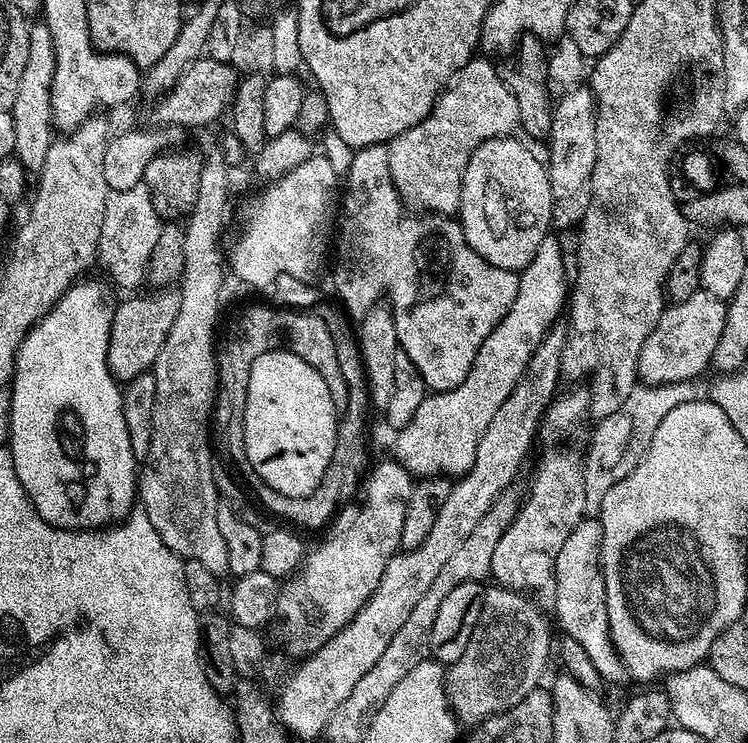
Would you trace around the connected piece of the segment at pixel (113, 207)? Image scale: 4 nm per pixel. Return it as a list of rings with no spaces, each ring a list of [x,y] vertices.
[[[136,182],[128,186],[126,190],[111,189],[107,196],[106,213],[103,215],[102,234],[97,244],[97,255],[101,265],[104,264],[109,274],[113,277],[111,283],[126,290],[135,291],[140,284],[143,285],[147,277],[150,254],[153,253],[154,245],[158,242],[163,223],[160,216],[154,210],[153,200],[150,198],[149,188],[143,182]]]

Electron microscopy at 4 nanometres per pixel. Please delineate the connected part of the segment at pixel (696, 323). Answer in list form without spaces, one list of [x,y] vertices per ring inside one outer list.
[[[703,290],[690,294],[686,302],[665,307],[664,313],[658,318],[658,326],[654,326],[650,338],[646,338],[642,352],[638,354],[637,377],[646,384],[669,384],[700,378],[704,371],[709,371],[714,350],[718,350],[722,326],[726,326],[727,313],[728,306],[725,301],[714,298],[714,294]]]

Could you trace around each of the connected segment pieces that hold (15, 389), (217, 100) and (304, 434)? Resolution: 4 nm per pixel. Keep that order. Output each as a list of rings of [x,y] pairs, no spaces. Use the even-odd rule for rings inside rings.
[[[81,279],[65,290],[56,307],[28,331],[20,343],[16,373],[10,381],[10,451],[18,482],[22,482],[22,490],[26,490],[46,522],[55,528],[73,530],[103,528],[119,522],[138,500],[138,461],[130,446],[130,434],[126,434],[126,418],[122,414],[124,393],[108,369],[113,289],[107,283],[95,284],[88,279]]]
[[[201,58],[193,62],[172,89],[161,96],[151,106],[151,123],[156,126],[171,126],[181,130],[200,128],[203,124],[212,124],[220,115],[225,115],[232,103],[241,73],[236,73],[229,62],[218,62]]]
[[[286,351],[268,352],[254,359],[254,364],[250,366],[249,390],[246,394],[244,410],[244,456],[248,459],[248,468],[256,472],[258,478],[262,478],[262,482],[266,482],[266,486],[270,486],[273,492],[281,492],[283,495],[297,498],[309,495],[318,486],[321,477],[326,476],[327,464],[334,455],[337,423],[338,407],[328,396],[326,383],[320,379],[314,366],[304,364],[301,358]]]

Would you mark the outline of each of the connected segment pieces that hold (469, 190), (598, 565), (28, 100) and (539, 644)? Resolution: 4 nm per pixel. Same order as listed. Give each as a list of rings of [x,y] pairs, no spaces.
[[[499,136],[482,142],[482,146],[478,146],[474,154],[470,154],[470,162],[462,178],[458,219],[466,242],[478,255],[486,258],[486,262],[499,268],[523,270],[534,258],[542,238],[549,235],[552,228],[552,195],[545,161],[541,157],[539,160],[523,144],[523,139],[516,139],[512,136]]]
[[[585,518],[580,520],[578,522],[578,526],[574,526],[574,530],[570,530],[570,538],[566,538],[566,542],[562,542],[562,550],[558,550],[558,558],[556,559],[556,594],[554,597],[554,609],[556,608],[556,620],[557,620],[557,621],[555,620],[555,623],[558,625],[558,628],[559,628],[558,623],[560,623],[560,628],[562,630],[561,633],[563,633],[564,636],[569,636],[570,638],[574,638],[574,642],[579,642],[582,645],[582,647],[585,648],[586,655],[588,655],[589,658],[594,661],[594,666],[598,670],[598,674],[601,676],[601,678],[603,678],[603,680],[605,680],[609,685],[611,685],[611,684],[618,683],[619,680],[622,678],[625,679],[626,669],[625,669],[624,663],[620,661],[620,655],[616,653],[616,647],[614,646],[614,642],[612,641],[612,635],[610,634],[610,620],[606,618],[606,582],[604,581],[604,567],[602,566],[602,562],[600,561],[601,558],[602,558],[602,526],[600,525],[599,519]]]
[[[35,23],[28,25],[26,70],[22,70],[22,79],[18,81],[18,98],[14,98],[14,106],[10,109],[16,135],[14,156],[27,170],[39,170],[43,166],[46,162],[46,150],[50,150],[54,139],[50,106],[50,90],[54,82],[54,38],[50,38],[47,24]]]
[[[499,586],[489,587],[487,591],[485,591],[480,617],[474,626],[474,630],[470,634],[470,642],[466,642],[466,651],[462,653],[462,658],[458,658],[458,662],[454,662],[447,669],[446,675],[442,681],[442,687],[444,687],[446,694],[448,695],[446,703],[452,708],[452,712],[461,725],[468,724],[467,726],[475,726],[483,722],[486,718],[510,710],[514,706],[518,706],[518,702],[522,702],[522,698],[526,698],[526,694],[533,692],[541,683],[540,675],[543,674],[544,667],[548,664],[548,655],[550,655],[551,652],[553,655],[554,652],[554,640],[552,644],[553,625],[550,623],[550,620],[550,625],[548,625],[548,620],[544,617],[543,611],[545,612],[545,609],[541,607],[537,601],[525,596],[523,592],[515,592],[509,588],[501,588]]]

